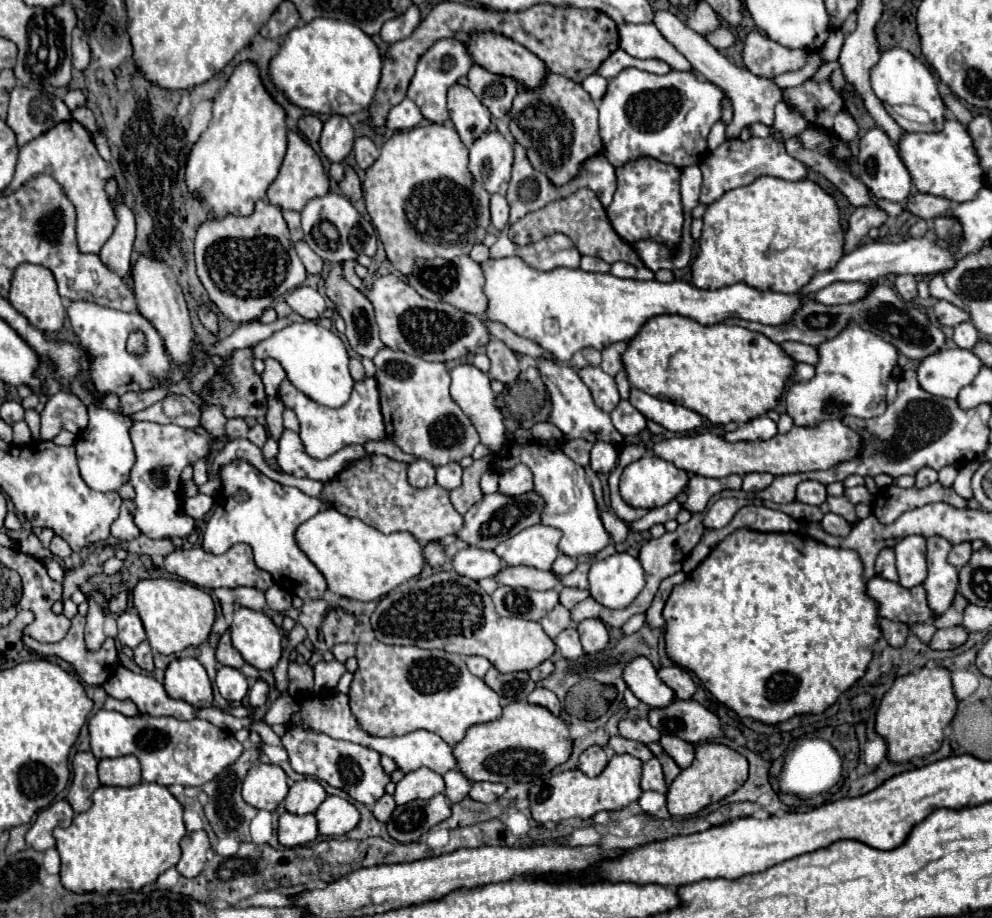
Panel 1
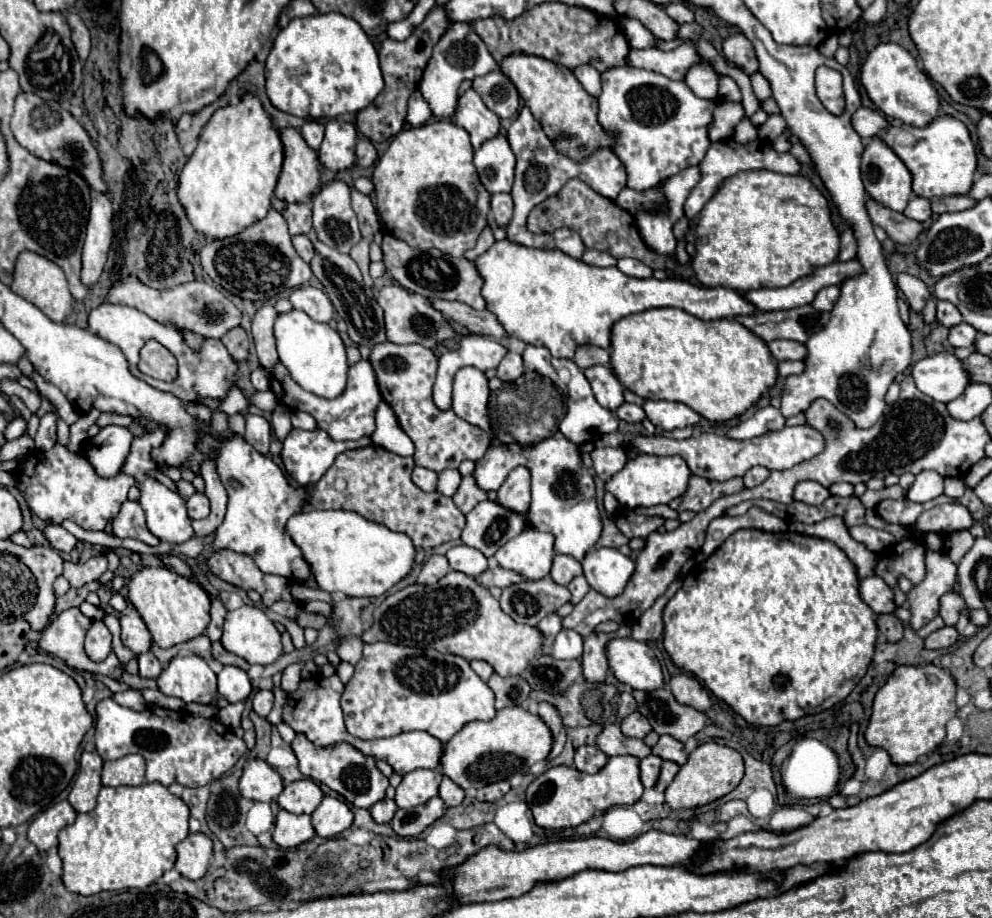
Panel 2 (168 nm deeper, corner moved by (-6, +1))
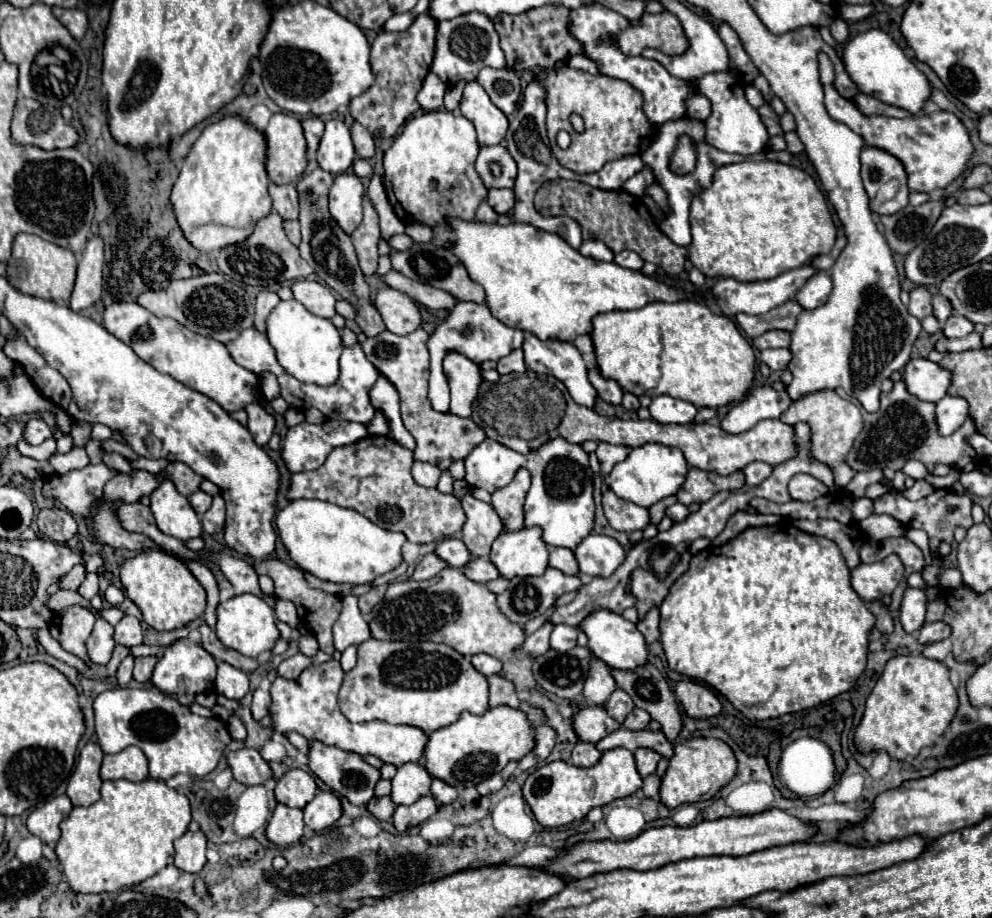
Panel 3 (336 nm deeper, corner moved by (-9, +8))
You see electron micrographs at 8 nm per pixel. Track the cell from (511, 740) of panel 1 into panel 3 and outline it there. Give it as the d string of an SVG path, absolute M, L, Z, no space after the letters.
M497 706L497 708L487 710L481 716L463 712L457 722L449 724L449 726L437 730L437 732L431 732L429 744L425 748L423 764L425 764L425 768L429 770L431 776L441 778L443 782L447 782L447 784L451 784L455 788L467 788L469 784L477 786L481 780L487 780L489 776L501 772L511 760L519 762L525 754L533 752L533 748L535 748L535 732L533 732L533 726L531 726L527 714L523 710L519 710L519 708Z

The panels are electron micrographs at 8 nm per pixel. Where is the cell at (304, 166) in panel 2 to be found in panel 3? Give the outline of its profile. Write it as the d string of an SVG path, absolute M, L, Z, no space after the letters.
M273 114L267 136L267 174L275 184L291 184L307 168L307 142L301 120L293 114Z

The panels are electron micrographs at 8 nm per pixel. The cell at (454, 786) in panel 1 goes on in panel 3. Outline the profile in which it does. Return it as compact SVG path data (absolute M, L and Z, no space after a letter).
M435 778L435 780L433 780L431 794L435 796L437 804L451 804L451 802L455 802L455 800L457 800L457 790L455 790L453 786L445 784L445 782L443 782L443 780L439 780L439 778Z

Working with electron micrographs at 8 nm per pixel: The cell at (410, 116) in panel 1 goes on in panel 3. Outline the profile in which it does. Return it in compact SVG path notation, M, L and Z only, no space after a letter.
M433 72L427 74L419 94L417 94L417 102L419 106L425 110L425 112L431 112L431 110L439 110L443 106L443 96L445 96L445 90L447 90L447 84L443 84Z

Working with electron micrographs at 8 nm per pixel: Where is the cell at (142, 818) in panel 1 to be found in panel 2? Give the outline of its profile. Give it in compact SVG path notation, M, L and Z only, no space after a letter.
M142 783L138 787L102 787L98 805L88 813L78 813L76 821L58 833L58 855L62 859L62 881L68 891L96 895L100 891L144 889L174 867L176 845L188 835L188 807L162 783Z

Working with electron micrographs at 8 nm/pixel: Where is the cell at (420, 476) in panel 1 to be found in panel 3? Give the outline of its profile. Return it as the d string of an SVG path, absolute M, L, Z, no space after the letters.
M427 462L413 464L413 478L417 484L421 484L425 488L435 488L439 482L439 476L441 476L441 470L433 464L427 464Z

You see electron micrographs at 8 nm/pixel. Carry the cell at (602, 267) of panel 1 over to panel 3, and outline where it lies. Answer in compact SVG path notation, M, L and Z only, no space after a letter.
M585 240L579 248L579 252L583 256L595 258L595 260L603 260L603 262L613 262L613 252L609 250L609 246L601 240Z

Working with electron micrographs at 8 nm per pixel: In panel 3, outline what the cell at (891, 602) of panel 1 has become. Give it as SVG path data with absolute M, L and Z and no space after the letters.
M895 554L885 558L883 562L859 564L855 570L851 570L853 590L865 602L875 602L881 600L885 594L891 594L901 580L903 564Z

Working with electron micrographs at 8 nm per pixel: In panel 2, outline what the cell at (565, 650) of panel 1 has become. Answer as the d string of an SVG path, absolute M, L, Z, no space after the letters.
M562 629L554 639L552 655L556 659L580 659L582 657L582 637L576 631Z

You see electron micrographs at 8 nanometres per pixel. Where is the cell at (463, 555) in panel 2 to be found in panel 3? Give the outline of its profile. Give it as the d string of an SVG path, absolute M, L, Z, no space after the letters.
M447 538L439 542L439 546L435 548L435 554L453 568L463 568L473 558L469 548L465 548L465 542L459 538Z

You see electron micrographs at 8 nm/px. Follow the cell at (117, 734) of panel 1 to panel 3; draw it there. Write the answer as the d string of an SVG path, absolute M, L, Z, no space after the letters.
M115 688L101 692L93 704L95 710L95 734L105 754L117 754L127 746L139 746L149 760L149 774L155 780L169 780L179 772L201 778L213 772L223 756L223 750L231 744L227 724L213 718L197 716L189 706L179 704L169 694L135 688Z

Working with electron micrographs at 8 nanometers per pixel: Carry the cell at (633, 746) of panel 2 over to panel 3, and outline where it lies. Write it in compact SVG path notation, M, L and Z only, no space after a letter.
M581 704L581 708L575 712L573 728L575 728L579 740L597 744L601 738L605 738L607 734L611 734L617 728L621 728L621 724L617 720L613 720L605 712L605 708Z

